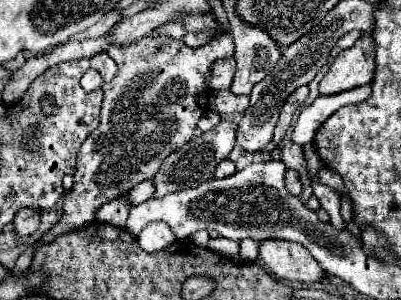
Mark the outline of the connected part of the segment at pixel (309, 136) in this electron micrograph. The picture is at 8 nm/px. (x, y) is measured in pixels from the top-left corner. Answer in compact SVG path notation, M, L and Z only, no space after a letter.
M370 85L368 87L356 87L352 91L342 91L340 95L320 95L314 103L310 103L308 107L304 107L296 119L294 125L294 133L292 133L292 141L298 145L306 145L314 139L316 131L320 129L320 125L332 115L336 113L340 107L344 105L352 105L352 103L360 103L370 95Z

